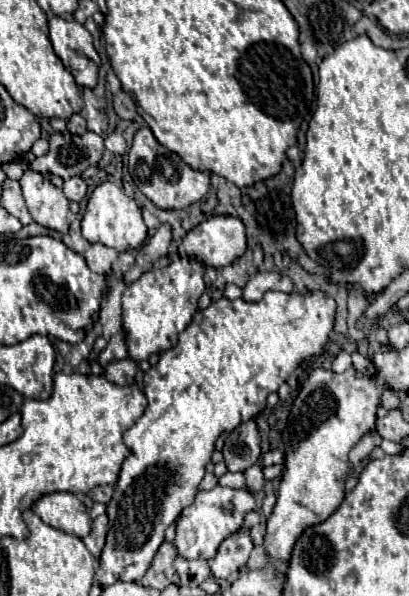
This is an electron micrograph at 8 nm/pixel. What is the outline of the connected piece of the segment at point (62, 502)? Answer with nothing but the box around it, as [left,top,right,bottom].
[32,492,90,538]

